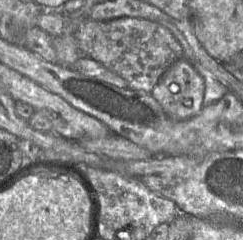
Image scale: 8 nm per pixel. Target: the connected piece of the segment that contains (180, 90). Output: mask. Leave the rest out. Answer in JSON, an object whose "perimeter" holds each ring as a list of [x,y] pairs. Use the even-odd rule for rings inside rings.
{"perimeter":[[[182,58],[166,70],[151,94],[171,119],[182,121],[201,111],[204,89],[202,76]]]}

